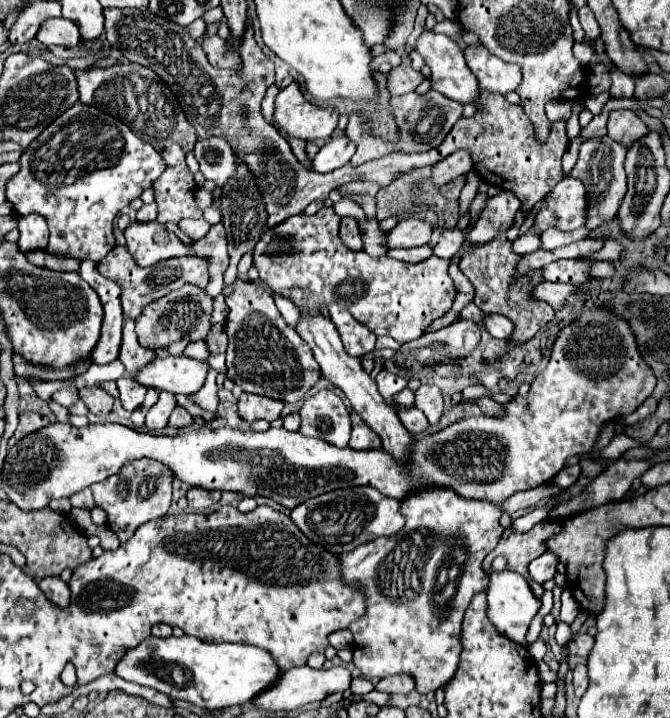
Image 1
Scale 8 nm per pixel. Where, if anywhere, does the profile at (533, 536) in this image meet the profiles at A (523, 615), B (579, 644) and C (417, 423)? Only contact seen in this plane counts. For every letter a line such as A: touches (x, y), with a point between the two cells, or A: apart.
A: touches (526, 579)
B: apart
C: apart

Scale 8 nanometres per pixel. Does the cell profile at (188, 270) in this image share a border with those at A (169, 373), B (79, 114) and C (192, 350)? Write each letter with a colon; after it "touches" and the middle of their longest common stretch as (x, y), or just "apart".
A: apart
B: touches (103, 258)
C: apart

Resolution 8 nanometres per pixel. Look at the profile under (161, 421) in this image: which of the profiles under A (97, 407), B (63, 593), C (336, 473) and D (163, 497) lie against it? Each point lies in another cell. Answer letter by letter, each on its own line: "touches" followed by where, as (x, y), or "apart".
A: apart
B: apart
C: touches (152, 432)
D: apart

